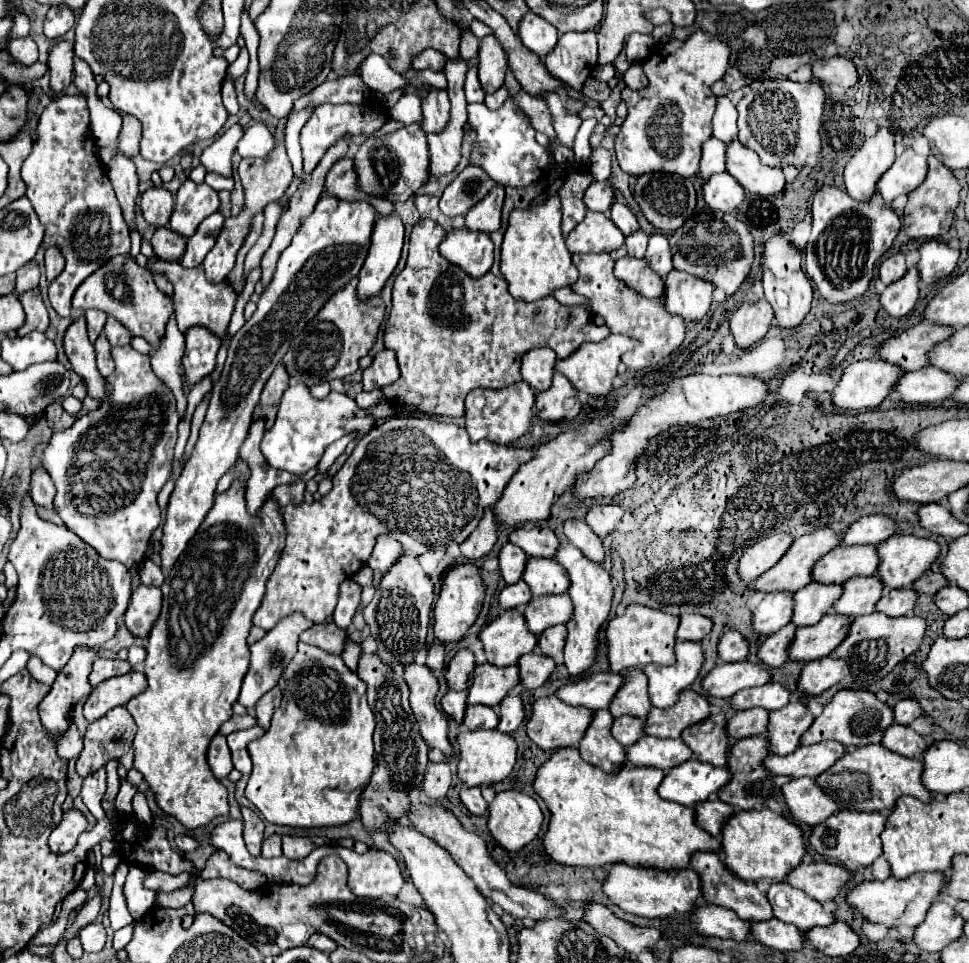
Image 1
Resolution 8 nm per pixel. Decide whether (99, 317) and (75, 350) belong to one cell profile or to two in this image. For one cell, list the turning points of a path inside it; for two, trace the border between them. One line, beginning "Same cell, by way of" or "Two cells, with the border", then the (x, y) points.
Two cells, with the border (82, 313), (85, 316), (87, 322), (87, 333), (90, 342), (93, 343)

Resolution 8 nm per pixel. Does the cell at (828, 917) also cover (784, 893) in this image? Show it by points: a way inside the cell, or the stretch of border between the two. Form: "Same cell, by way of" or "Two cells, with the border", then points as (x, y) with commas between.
Same cell, by way of (809, 906)

